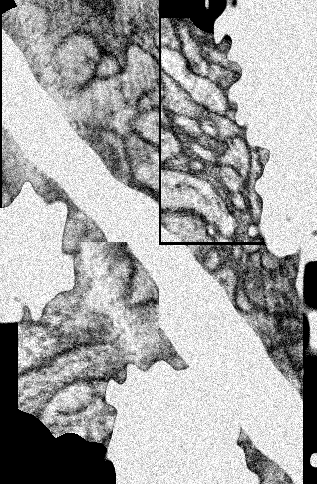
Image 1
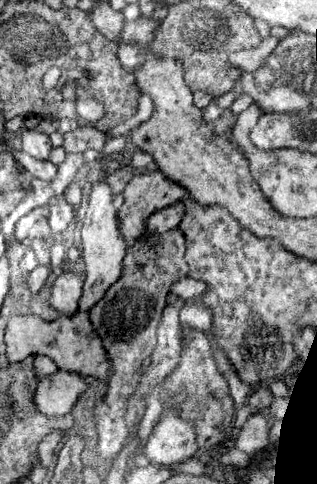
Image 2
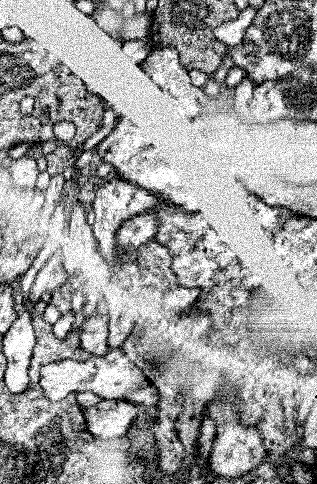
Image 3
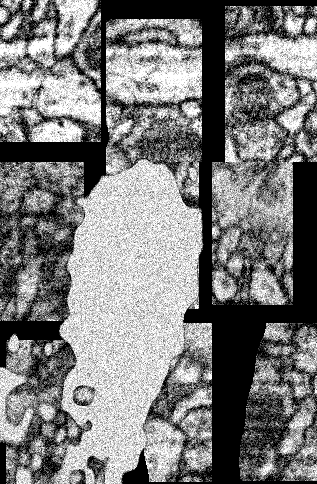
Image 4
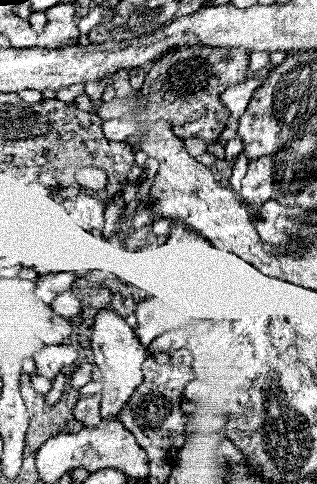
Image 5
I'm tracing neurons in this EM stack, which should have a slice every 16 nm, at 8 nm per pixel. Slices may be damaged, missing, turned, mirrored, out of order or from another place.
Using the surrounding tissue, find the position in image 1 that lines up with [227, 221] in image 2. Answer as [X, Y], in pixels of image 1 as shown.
[96, 337]

